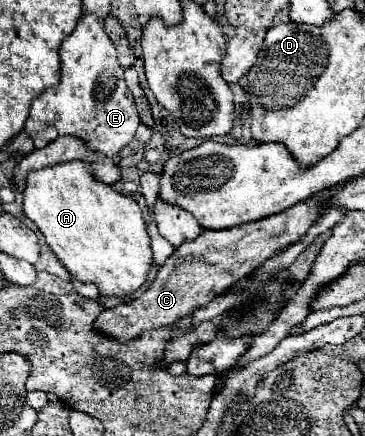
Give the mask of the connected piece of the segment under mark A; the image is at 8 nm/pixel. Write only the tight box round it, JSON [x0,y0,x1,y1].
[23,160,153,296]

